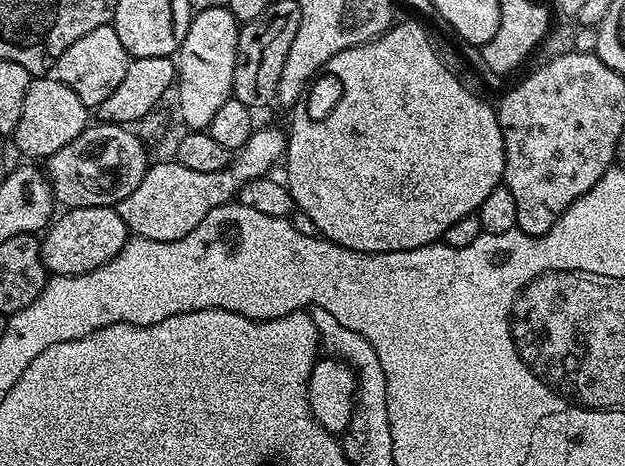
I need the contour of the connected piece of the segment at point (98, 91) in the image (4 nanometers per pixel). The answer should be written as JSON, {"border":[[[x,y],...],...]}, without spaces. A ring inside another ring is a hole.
{"border":[[[102,24],[97,26],[97,30],[89,30],[89,34],[77,38],[73,46],[66,48],[55,59],[53,76],[69,86],[69,90],[73,90],[73,94],[77,94],[77,98],[81,98],[88,109],[95,110],[101,102],[105,102],[105,98],[109,98],[109,94],[113,94],[113,90],[117,90],[121,78],[125,78],[128,59],[125,46],[121,46],[121,38],[117,38],[115,27]]]}

